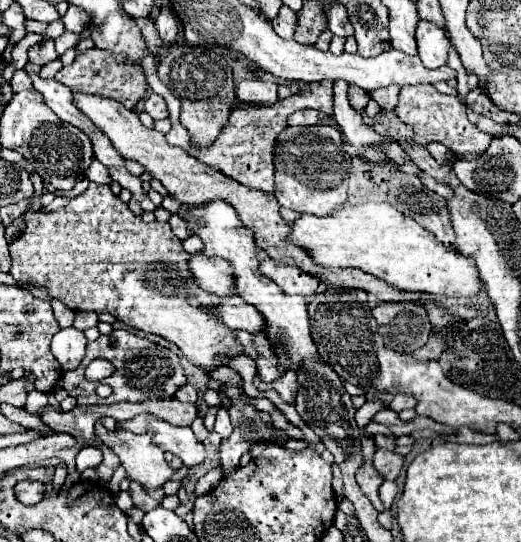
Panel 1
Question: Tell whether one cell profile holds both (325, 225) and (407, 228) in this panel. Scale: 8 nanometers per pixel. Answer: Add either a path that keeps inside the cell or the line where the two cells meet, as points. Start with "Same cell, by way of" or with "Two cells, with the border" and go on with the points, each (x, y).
Same cell, by way of (366, 222)

